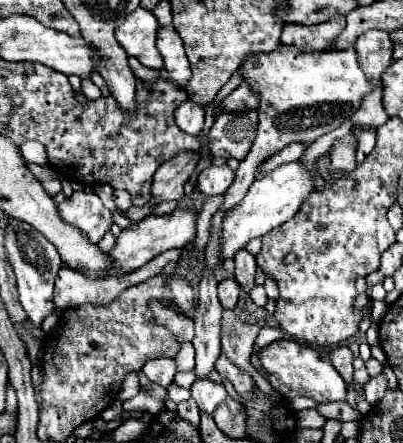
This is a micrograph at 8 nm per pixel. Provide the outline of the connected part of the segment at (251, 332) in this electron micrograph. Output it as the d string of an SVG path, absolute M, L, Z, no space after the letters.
M224 309L222 312L221 328L223 328L221 330L221 344L223 344L223 352L227 354L227 358L231 362L235 362L241 370L247 370L253 376L260 391L271 398L280 398L280 394L251 366L253 344L255 344L255 338L261 328L255 324L241 322L235 316L235 312L228 309Z

